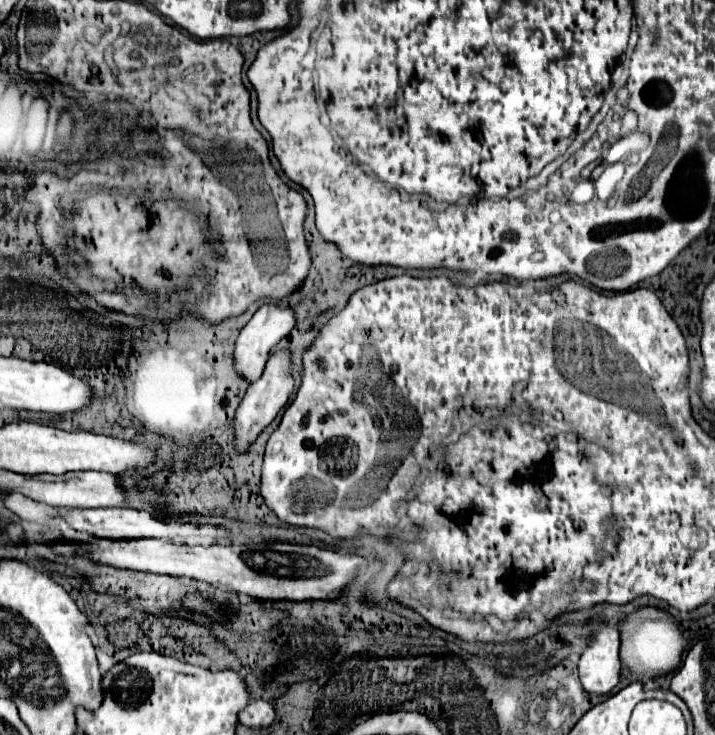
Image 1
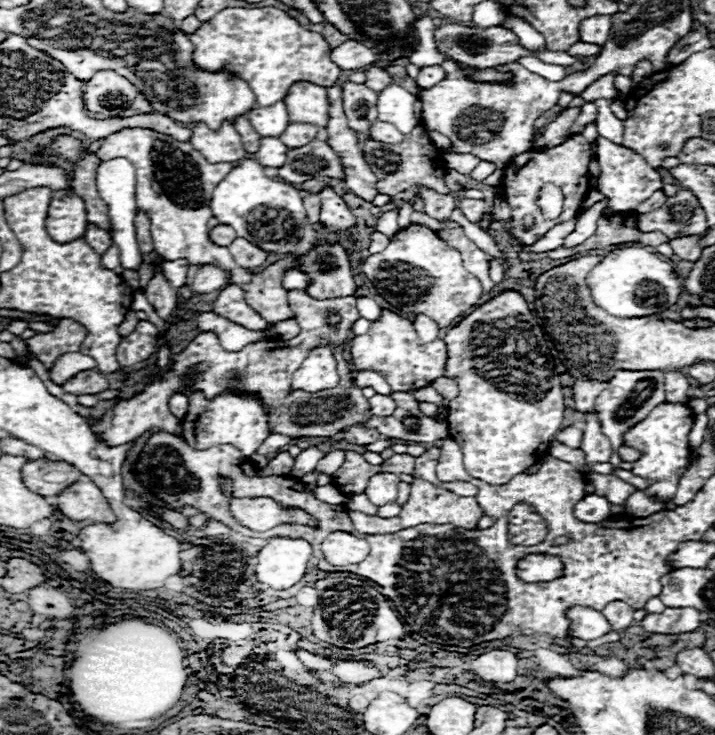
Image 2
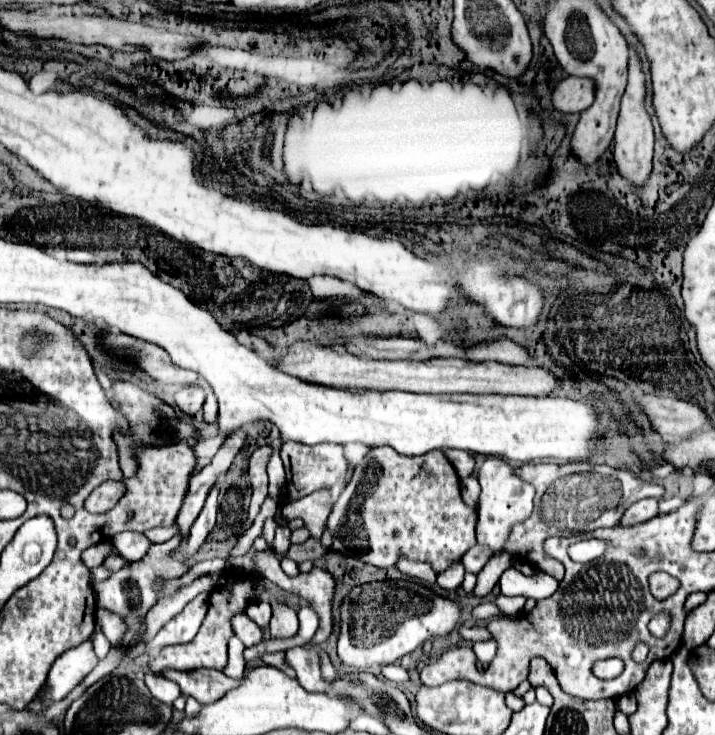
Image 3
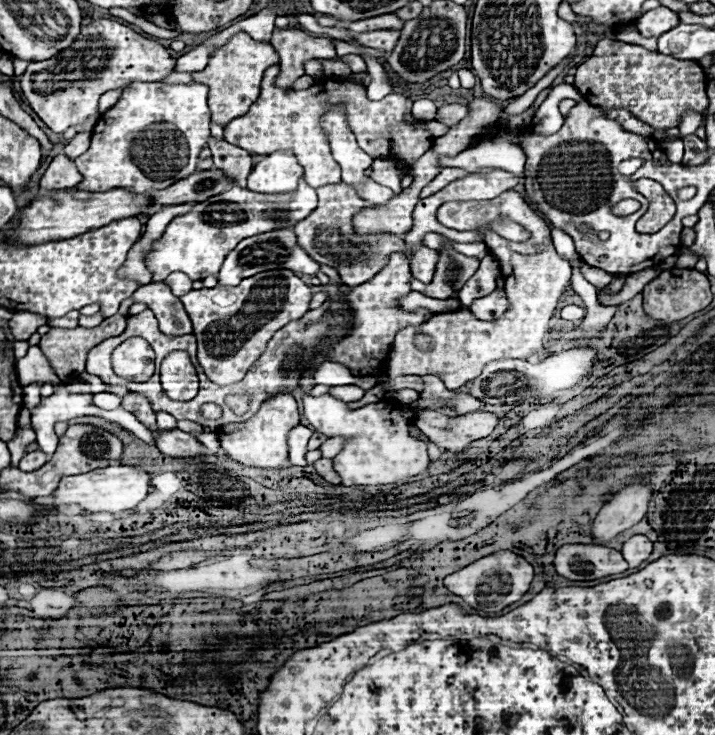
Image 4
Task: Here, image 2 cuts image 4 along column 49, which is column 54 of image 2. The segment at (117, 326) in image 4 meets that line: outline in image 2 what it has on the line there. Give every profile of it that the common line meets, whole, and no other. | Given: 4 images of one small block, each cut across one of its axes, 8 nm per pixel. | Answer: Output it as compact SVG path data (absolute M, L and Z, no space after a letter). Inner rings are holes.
M66 318L54 332L36 333L26 340L26 344L36 354L36 358L46 368L50 368L60 354L78 352L86 334L88 332L84 330L84 326L80 326L80 322Z

